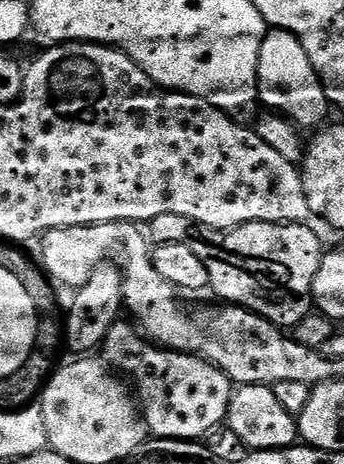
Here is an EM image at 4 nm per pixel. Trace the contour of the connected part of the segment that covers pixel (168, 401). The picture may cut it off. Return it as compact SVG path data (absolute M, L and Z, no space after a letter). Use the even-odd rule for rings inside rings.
M117 321L106 333L102 355L121 376L132 378L130 383L142 420L155 438L200 441L205 438L203 435L210 434L219 423L227 420L234 394L234 384L229 375L198 355L172 351L153 343L131 322L124 322Z

